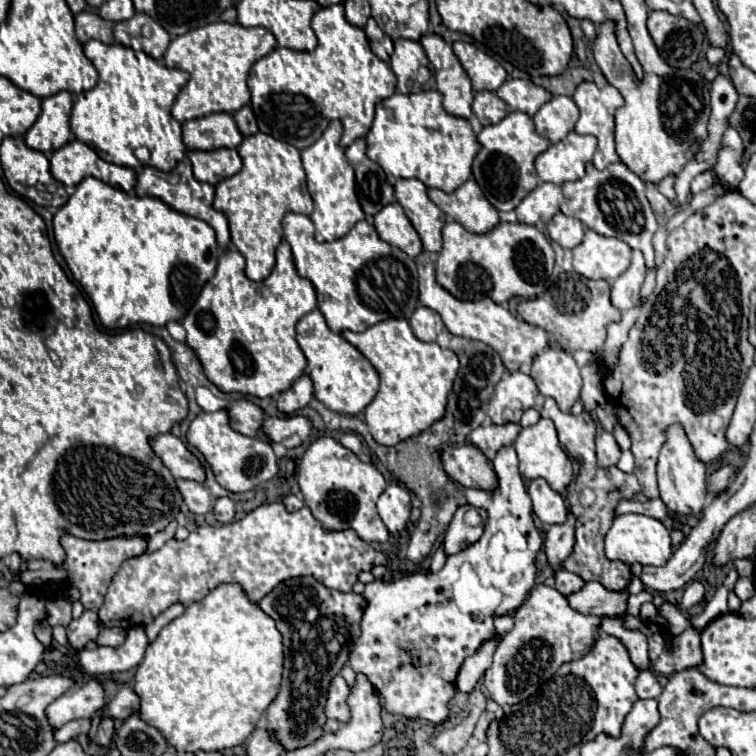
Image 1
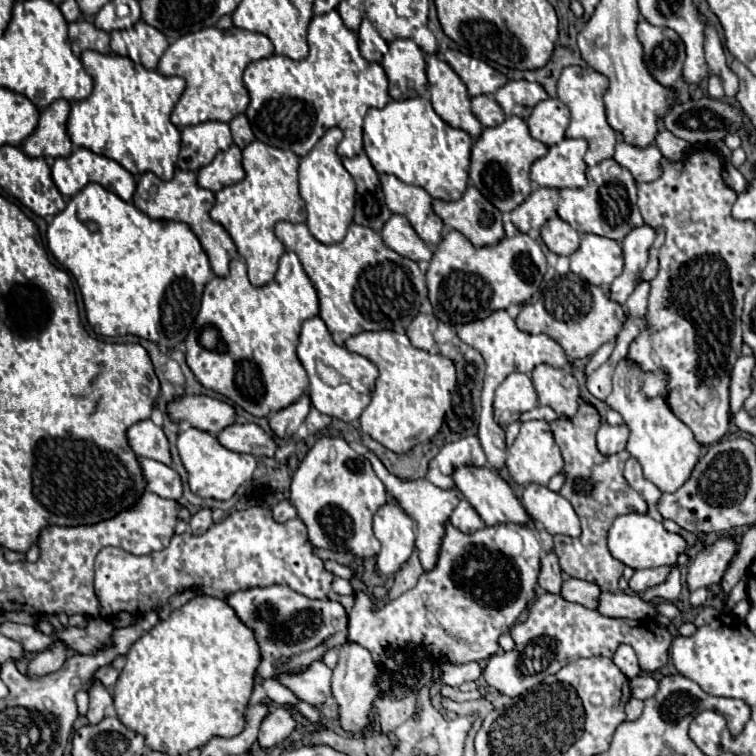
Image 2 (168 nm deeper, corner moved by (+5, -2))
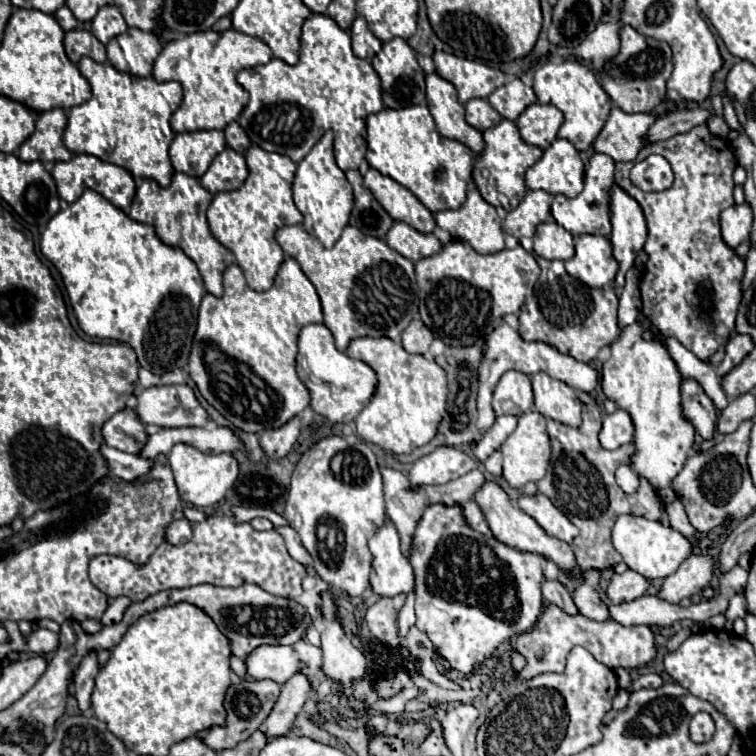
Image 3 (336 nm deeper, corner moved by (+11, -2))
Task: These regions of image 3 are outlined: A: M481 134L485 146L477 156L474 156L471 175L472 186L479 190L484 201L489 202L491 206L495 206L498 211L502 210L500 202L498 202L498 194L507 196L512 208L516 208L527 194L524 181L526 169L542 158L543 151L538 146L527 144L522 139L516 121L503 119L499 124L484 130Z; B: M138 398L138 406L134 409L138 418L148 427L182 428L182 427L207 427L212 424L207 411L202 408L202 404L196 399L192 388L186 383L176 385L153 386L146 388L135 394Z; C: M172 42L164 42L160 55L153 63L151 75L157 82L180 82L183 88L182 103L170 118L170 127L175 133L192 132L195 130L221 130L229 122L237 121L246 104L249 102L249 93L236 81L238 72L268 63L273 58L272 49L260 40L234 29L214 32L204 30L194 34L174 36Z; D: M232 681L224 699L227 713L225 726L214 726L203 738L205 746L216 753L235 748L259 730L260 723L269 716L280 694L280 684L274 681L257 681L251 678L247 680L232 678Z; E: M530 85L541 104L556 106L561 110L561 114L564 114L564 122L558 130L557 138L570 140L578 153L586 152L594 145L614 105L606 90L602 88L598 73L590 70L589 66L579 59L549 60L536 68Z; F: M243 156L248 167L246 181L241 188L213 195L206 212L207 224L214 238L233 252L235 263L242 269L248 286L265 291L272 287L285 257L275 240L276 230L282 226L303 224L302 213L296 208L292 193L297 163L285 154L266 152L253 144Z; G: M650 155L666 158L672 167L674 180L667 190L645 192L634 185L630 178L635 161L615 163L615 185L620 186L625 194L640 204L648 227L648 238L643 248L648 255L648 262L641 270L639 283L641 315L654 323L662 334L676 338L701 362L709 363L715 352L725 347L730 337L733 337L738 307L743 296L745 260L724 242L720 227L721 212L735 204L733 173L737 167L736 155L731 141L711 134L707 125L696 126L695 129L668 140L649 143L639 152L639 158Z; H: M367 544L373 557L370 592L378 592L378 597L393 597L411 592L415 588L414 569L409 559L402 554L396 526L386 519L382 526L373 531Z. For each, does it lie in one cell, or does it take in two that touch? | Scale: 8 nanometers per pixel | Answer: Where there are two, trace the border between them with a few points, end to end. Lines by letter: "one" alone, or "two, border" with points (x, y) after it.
A: one
B: one
C: one
D: one
E: one
F: one
G: one
H: one

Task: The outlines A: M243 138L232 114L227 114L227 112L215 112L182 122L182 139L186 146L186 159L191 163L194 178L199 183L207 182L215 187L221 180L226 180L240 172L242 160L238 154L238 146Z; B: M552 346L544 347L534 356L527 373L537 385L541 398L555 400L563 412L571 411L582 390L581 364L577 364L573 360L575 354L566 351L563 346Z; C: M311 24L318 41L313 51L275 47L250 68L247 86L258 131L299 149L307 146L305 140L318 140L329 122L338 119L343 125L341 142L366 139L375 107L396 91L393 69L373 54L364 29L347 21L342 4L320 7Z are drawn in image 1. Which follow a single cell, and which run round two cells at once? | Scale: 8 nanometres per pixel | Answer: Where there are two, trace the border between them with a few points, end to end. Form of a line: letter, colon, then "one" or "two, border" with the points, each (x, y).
A: two, border (186, 149), (214, 149), (219, 147), (237, 149)
B: one
C: one

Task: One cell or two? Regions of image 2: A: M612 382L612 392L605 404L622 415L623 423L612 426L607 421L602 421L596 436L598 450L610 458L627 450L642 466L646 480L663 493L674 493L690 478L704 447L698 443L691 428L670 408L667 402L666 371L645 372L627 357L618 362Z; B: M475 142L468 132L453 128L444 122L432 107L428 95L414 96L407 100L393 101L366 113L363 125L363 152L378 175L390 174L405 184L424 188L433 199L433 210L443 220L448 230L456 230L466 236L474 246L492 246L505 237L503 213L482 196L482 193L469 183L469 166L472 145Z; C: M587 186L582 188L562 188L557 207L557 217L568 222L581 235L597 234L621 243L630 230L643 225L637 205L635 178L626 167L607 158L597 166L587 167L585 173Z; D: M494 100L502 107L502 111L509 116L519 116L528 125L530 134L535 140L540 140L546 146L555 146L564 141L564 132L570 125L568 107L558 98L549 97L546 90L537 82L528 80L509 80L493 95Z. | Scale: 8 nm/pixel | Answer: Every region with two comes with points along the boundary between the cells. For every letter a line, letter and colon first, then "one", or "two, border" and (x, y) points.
A: two, border (623, 423), (629, 430), (626, 449)
B: two, border (470, 184), (455, 201), (433, 199)
C: one
D: two, border (548, 96), (531, 110), (526, 120)

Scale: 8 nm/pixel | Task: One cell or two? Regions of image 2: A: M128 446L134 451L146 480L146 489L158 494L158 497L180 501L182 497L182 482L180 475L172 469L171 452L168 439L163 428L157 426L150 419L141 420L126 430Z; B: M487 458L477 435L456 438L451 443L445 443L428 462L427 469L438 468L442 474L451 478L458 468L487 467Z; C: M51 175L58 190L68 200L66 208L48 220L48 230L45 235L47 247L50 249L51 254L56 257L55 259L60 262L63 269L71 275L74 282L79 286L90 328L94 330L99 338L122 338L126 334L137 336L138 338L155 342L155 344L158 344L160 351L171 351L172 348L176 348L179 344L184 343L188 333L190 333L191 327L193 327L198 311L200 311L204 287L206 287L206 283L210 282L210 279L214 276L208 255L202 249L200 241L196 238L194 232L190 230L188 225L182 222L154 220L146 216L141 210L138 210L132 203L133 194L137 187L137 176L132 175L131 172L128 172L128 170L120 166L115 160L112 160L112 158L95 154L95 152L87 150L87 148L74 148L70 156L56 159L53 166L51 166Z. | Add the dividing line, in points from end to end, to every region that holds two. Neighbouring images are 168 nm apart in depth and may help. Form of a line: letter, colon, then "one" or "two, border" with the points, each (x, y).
A: two, border (137, 457), (150, 457), (171, 467)
B: one
C: two, border (67, 198), (88, 182), (95, 182), (113, 191), (121, 199), (131, 202)

